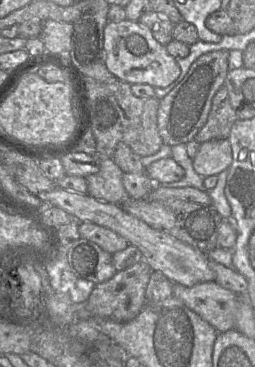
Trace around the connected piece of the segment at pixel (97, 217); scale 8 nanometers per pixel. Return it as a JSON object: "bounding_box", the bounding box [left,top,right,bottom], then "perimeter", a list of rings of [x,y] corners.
{"bounding_box":[39,187,215,287],"perimeter":[[[55,187],[52,191],[40,192],[39,199],[50,202],[79,221],[91,222],[108,228],[124,237],[129,245],[136,246],[143,254],[144,259],[154,271],[163,273],[174,284],[191,287],[199,283],[215,280],[215,274],[209,266],[207,254],[178,240],[177,238],[157,230],[129,212],[125,211],[121,204],[100,201],[89,194],[81,194]]]}

